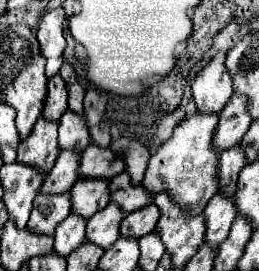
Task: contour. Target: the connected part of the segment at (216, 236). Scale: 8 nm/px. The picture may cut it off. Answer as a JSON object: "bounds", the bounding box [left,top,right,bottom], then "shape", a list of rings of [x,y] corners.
{"bounds":[202,194,236,250],"shape":[[[214,194],[214,198],[204,208],[202,216],[206,220],[206,238],[204,238],[204,242],[210,248],[218,250],[220,242],[228,236],[232,220],[236,218],[234,204],[228,198],[222,198],[220,194]]]}

